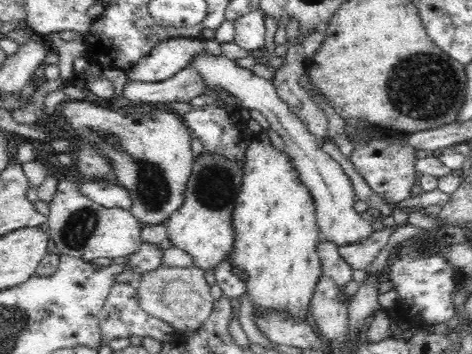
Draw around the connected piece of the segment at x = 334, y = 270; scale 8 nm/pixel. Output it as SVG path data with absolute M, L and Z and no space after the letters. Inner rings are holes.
M321 241L318 244L318 255L322 264L322 276L331 277L338 286L338 299L345 300L343 289L352 277L352 266L346 263L339 252L339 247L333 241Z

